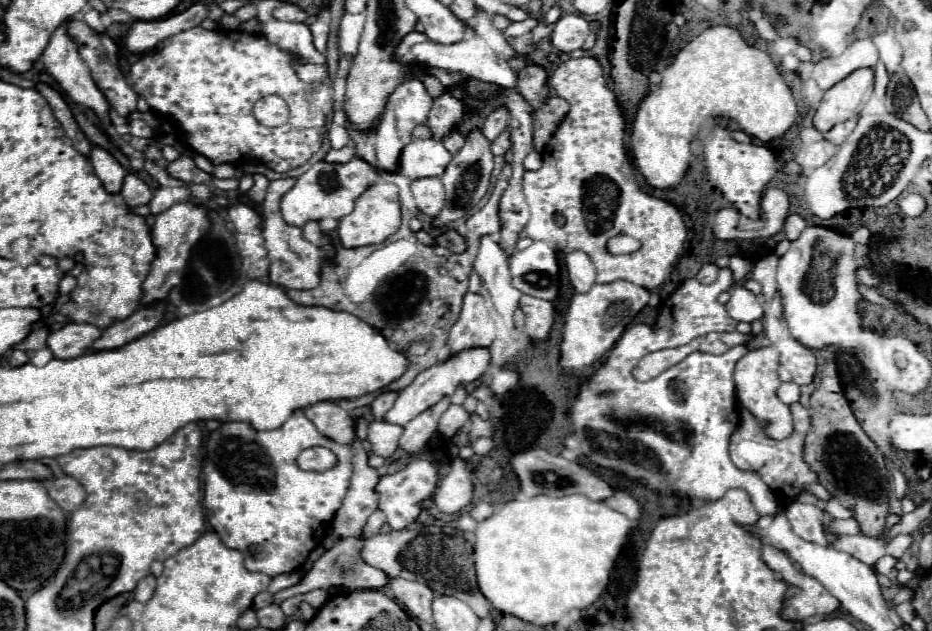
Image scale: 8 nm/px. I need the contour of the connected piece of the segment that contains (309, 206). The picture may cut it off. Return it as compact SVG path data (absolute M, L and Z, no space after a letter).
M355 157L349 163L327 163L327 161L319 161L315 165L311 165L293 185L291 191L287 191L281 199L281 213L283 219L289 225L297 225L303 227L307 221L311 219L325 219L325 217L333 217L333 219L341 219L345 215L349 215L353 211L353 203L355 199L379 177L379 171Z

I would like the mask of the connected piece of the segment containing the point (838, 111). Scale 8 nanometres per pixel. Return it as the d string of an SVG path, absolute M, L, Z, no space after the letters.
M865 67L853 71L849 77L833 85L829 91L825 91L815 117L813 127L819 131L827 131L835 127L841 121L847 121L855 115L859 115L861 107L869 101L873 95L875 85L875 71Z

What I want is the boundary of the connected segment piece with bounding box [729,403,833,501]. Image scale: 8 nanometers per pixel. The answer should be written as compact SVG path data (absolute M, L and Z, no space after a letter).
M793 403L791 405L791 415L793 415L793 423L795 423L793 433L787 439L777 441L777 439L767 437L765 431L763 431L763 425L745 407L741 407L741 423L733 431L731 445L729 445L731 461L743 471L759 473L759 477L769 487L785 493L791 499L797 499L803 491L807 491L807 493L813 493L817 499L829 501L833 495L827 491L827 487L823 487L819 483L819 479L815 479L815 473L811 471L811 467L807 467L807 463L803 463L803 439L809 431L809 425L811 425L809 409L805 409L801 403Z

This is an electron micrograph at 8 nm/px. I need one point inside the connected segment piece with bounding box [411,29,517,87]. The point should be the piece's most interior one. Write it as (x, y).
(472, 56)

